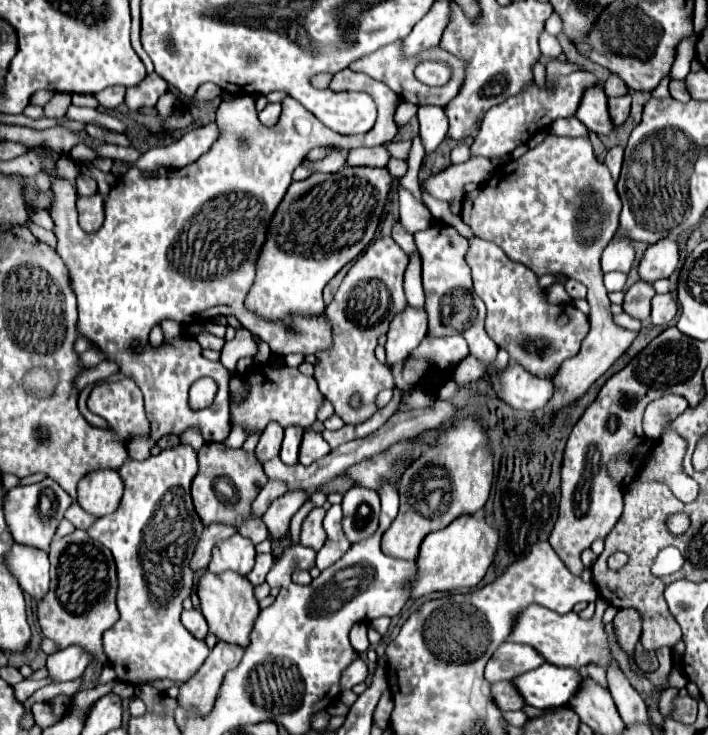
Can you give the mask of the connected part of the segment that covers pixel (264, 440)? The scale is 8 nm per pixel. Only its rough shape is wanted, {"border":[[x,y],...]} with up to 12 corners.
{"border":[[270,422],[260,436],[260,462],[278,456],[284,428]]}

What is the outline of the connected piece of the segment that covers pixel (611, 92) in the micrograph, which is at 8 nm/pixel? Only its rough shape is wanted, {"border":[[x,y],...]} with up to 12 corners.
{"border":[[612,74],[604,82],[608,98],[626,96],[628,86],[620,76]]}

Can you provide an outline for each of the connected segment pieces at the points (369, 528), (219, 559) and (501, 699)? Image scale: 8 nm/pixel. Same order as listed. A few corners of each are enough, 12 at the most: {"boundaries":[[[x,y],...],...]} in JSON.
{"boundaries":[[[352,486],[342,500],[342,530],[356,544],[378,528],[380,498]],[[234,534],[214,546],[208,570],[252,570],[252,540]],[[512,682],[492,684],[492,700],[502,712],[520,710]]]}

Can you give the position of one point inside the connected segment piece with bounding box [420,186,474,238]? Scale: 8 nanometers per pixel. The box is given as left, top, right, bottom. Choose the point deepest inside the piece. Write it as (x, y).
(440, 211)

